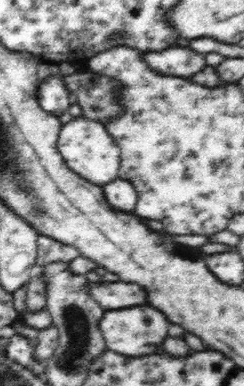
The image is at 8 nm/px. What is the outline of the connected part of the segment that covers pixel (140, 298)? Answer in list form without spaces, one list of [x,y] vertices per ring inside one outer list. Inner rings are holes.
[[[134,282],[89,283],[88,290],[104,311],[146,304],[146,292]]]

